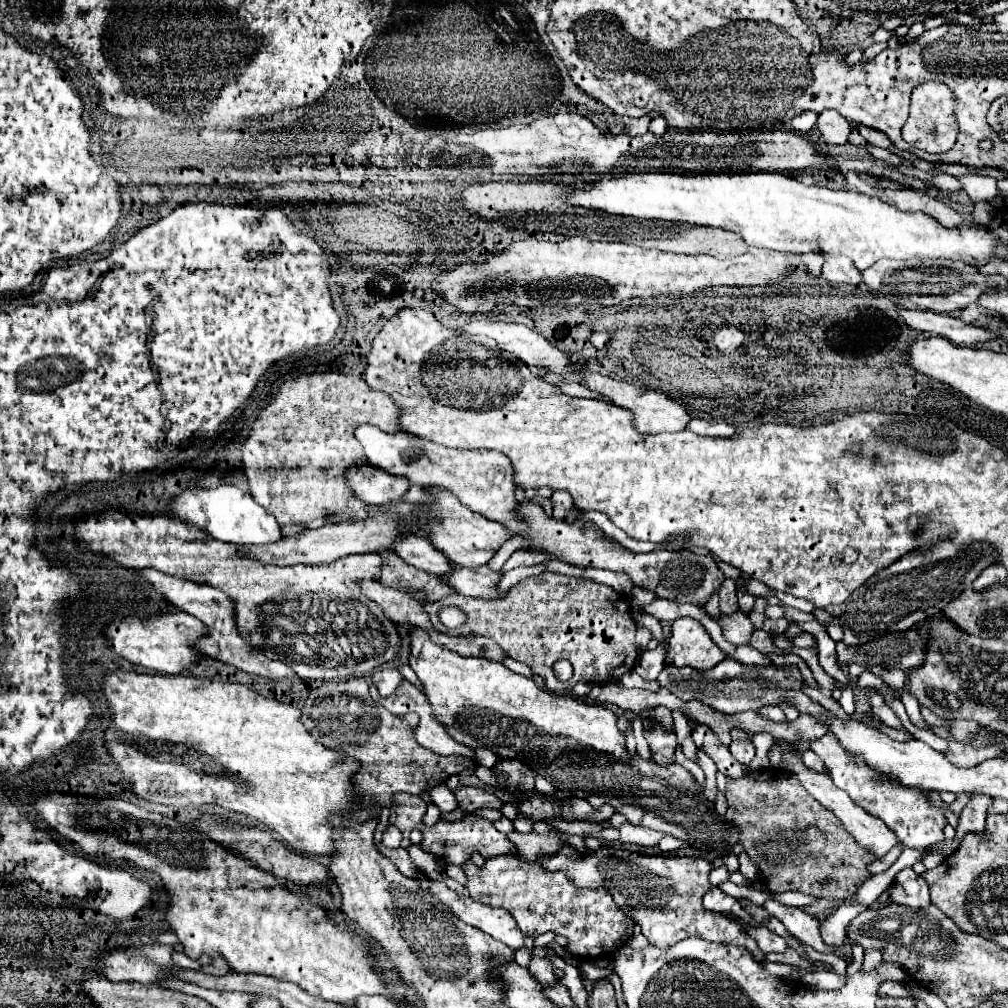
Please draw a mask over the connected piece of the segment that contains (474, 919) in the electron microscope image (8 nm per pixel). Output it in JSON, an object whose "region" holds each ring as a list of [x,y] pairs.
{"region":[[[432,881],[430,891],[440,897],[440,901],[448,903],[448,907],[468,925],[482,929],[484,933],[492,935],[494,939],[510,945],[512,949],[524,947],[524,935],[518,929],[514,917],[502,909],[502,907],[490,907],[484,905],[472,897],[460,897],[452,889],[446,887],[446,883]]]}

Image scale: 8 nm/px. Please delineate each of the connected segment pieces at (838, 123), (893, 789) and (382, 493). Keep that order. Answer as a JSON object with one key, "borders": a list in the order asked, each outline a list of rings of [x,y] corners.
{"borders":[[[[824,111],[818,115],[816,123],[822,139],[832,145],[842,145],[848,141],[848,135],[852,133],[852,123],[844,119],[838,111]]],[[[826,733],[824,737],[810,743],[810,751],[814,751],[830,771],[830,777],[836,787],[844,789],[852,801],[856,801],[858,807],[862,807],[866,813],[882,819],[904,843],[904,847],[926,851],[930,845],[940,843],[944,839],[944,827],[948,825],[944,811],[940,807],[934,807],[928,799],[928,793],[918,787],[906,787],[900,781],[894,781],[876,769],[868,767],[862,757],[848,753],[840,741]]],[[[364,465],[362,469],[348,469],[348,485],[356,489],[356,497],[364,503],[380,505],[398,501],[408,491],[410,481]]]]}

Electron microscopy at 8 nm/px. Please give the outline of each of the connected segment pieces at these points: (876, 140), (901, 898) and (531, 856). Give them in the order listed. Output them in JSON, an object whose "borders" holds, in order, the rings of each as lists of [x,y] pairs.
{"borders":[[[[854,125],[856,127],[856,131],[870,143],[870,145],[874,145],[874,147],[884,147],[884,149],[890,149],[892,147],[892,141],[882,133],[882,131],[878,131],[878,129],[872,129],[872,127],[866,127],[866,125]]],[[[902,869],[886,891],[894,903],[902,903],[908,907],[928,907],[930,905],[926,881],[920,875],[916,875],[912,869]]],[[[510,833],[508,835],[516,849],[520,849],[520,859],[522,861],[536,861],[544,849],[558,849],[558,845],[564,845],[560,839],[560,833],[546,833],[546,835],[536,835],[536,833]]]]}

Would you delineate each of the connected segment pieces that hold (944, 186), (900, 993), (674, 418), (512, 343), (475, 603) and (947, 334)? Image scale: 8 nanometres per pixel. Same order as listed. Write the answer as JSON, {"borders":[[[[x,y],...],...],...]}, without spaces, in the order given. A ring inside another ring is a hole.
{"borders":[[[[940,175],[940,177],[936,177],[928,187],[930,187],[930,189],[932,189],[932,187],[938,187],[938,189],[942,189],[942,191],[960,191],[960,189],[962,189],[960,181],[954,179],[954,177],[950,177],[950,175]]],[[[887,981],[880,985],[878,989],[878,996],[915,999],[915,997],[907,991],[902,983],[893,981]]],[[[588,373],[588,387],[594,391],[600,391],[604,395],[608,395],[618,407],[626,407],[634,413],[636,417],[636,429],[640,429],[642,433],[662,433],[662,431],[682,431],[688,427],[688,423],[694,419],[692,413],[680,405],[678,401],[668,403],[666,393],[658,391],[658,389],[648,389],[648,387],[636,387],[632,383],[626,381],[616,381],[612,377],[600,375],[600,373]]],[[[472,321],[470,325],[466,325],[462,329],[462,333],[466,335],[486,335],[498,341],[502,351],[510,351],[516,357],[520,357],[526,365],[530,367],[544,367],[550,373],[560,375],[566,383],[578,383],[584,385],[584,373],[588,371],[584,365],[576,367],[576,363],[570,361],[570,357],[566,353],[562,353],[558,347],[554,347],[552,343],[548,343],[548,339],[544,339],[542,335],[534,333],[532,329],[528,329],[526,325],[514,325],[514,323],[490,323],[490,321]]],[[[544,573],[540,577],[530,577],[516,583],[508,597],[500,601],[480,601],[454,593],[442,601],[426,605],[424,609],[428,609],[432,625],[444,635],[492,637],[512,659],[526,663],[536,675],[544,677],[546,689],[558,693],[570,693],[578,681],[620,681],[638,661],[638,647],[634,643],[636,621],[632,619],[626,597],[612,589],[606,591],[604,585],[590,579],[570,579],[558,573]],[[452,605],[466,613],[466,623],[456,629],[444,627],[438,619],[440,609]],[[560,659],[568,659],[574,667],[574,675],[566,683],[554,679],[552,665]]],[[[902,309],[900,315],[904,317],[904,321],[922,333],[930,333],[930,335],[940,335],[952,343],[960,343],[960,345],[980,345],[984,341],[996,339],[996,335],[984,329],[984,327],[976,327],[976,325],[968,325],[964,321],[960,321],[958,317],[950,317],[946,313],[934,313],[934,311],[906,311]]]]}

